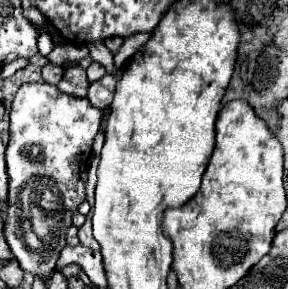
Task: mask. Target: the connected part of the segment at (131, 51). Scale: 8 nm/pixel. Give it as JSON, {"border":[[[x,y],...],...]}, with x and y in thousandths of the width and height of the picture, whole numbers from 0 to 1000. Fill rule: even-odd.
{"border":[[[465,118],[465,125],[438,131],[417,166],[417,187],[396,194],[396,215],[410,215],[410,235],[424,235],[444,215],[444,201],[465,194],[514,138],[521,138],[521,118]]]}

